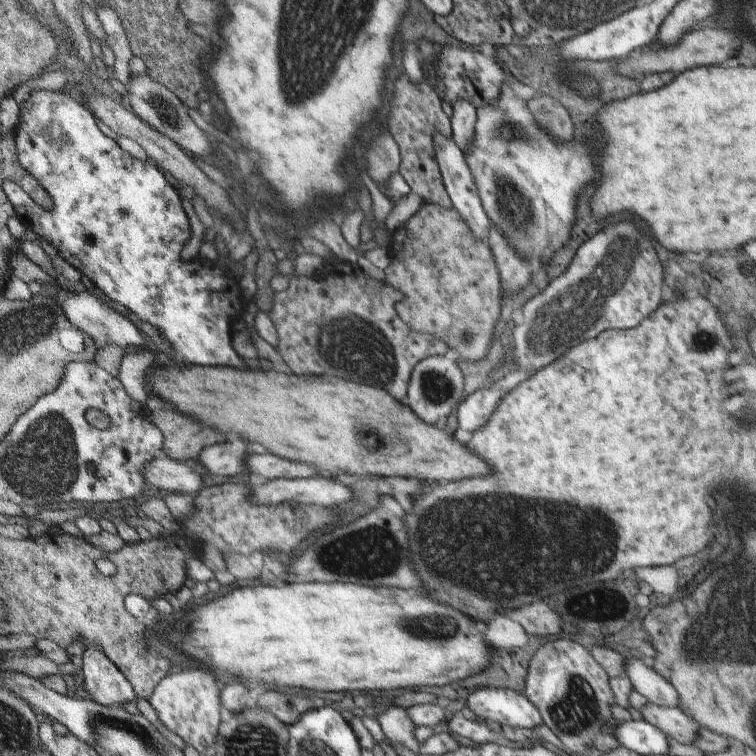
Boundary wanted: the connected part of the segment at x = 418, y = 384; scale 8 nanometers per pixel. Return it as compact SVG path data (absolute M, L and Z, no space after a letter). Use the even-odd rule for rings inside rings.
M452 353L428 357L419 362L414 370L404 405L416 408L416 412L420 412L420 416L424 416L428 424L436 424L440 418L448 418L452 408L462 400L464 378L458 367L457 358L458 356Z

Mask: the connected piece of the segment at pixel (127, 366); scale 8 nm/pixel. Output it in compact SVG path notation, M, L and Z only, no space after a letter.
M138 350L138 352L128 354L126 360L124 360L124 366L121 368L122 374L119 377L126 385L128 394L134 400L142 402L142 404L145 404L148 398L145 390L146 382L148 382L146 370L153 362L156 362L156 352L152 352L152 350Z

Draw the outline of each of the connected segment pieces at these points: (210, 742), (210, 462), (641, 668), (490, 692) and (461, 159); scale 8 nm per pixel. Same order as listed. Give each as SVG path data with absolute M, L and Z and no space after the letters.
M187 664L186 668L179 673L174 670L162 683L157 686L155 695L150 699L154 706L159 720L172 732L178 734L187 744L196 748L202 755L213 751L217 744L219 724L224 718L222 712L220 693L222 684L216 682L216 676L210 672L204 672L200 668L190 668L192 664Z
M234 440L222 446L208 448L200 462L214 476L238 476L244 475L244 456L246 456L246 444L242 440Z
M627 660L624 665L625 675L632 682L633 690L648 699L649 703L659 707L676 707L679 694L660 673L656 672L648 660Z
M483 687L472 691L465 703L477 718L482 718L484 722L496 722L500 726L512 726L512 728L534 728L535 726L541 725L542 717L532 704L528 696L518 694L518 690L508 689L504 687Z
M440 131L435 132L435 153L443 181L453 200L453 207L463 216L463 219L468 223L470 230L477 239L486 240L491 232L491 219L487 216L487 211L483 207L482 200L479 195L479 189L472 174L471 168L468 166L465 159L464 150L459 147L457 142L449 136L446 136Z

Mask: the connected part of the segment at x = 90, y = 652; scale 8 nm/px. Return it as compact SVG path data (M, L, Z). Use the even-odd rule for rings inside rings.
M98 645L88 647L82 655L85 685L93 700L101 705L119 707L138 697L135 685L115 660Z

